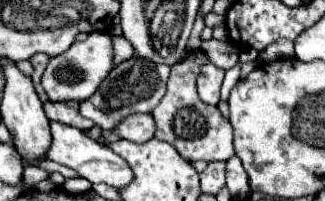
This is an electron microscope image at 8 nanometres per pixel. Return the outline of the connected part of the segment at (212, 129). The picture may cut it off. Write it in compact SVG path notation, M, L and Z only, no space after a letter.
M196 49L190 51L182 61L172 65L168 77L168 91L162 97L160 105L152 111L156 119L156 137L170 143L186 161L228 161L234 155L232 147L232 125L226 121L218 107L200 101L196 91L196 77L202 65L210 63L210 57Z

